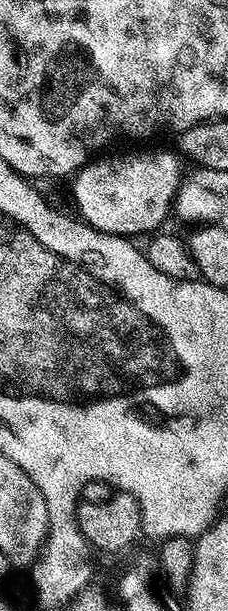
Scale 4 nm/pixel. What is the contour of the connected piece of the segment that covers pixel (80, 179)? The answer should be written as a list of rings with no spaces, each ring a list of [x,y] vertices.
[[[124,152],[121,156],[101,155],[89,160],[70,180],[72,200],[76,203],[75,211],[79,219],[90,225],[95,232],[105,232],[110,236],[137,238],[143,232],[155,233],[161,227],[159,224],[167,218],[168,212],[170,216],[173,211],[176,192],[186,176],[186,168],[180,165],[181,157],[173,152]]]

